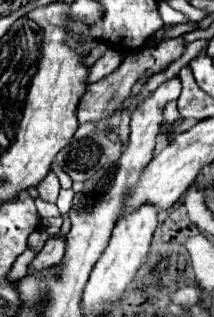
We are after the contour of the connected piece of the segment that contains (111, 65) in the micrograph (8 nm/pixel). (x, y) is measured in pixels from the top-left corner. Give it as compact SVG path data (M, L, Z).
M109 48L109 50L105 50L105 54L89 68L89 76L87 76L87 80L89 82L97 82L97 80L101 80L103 76L107 76L111 70L115 70L119 64L121 64L121 56L119 56L119 52L117 50L113 50L113 48Z

